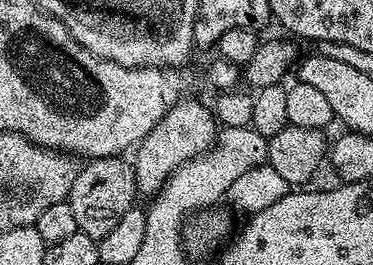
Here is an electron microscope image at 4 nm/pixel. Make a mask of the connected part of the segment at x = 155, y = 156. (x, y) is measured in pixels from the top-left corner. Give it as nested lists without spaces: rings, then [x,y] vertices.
[[[181,98],[165,113],[158,125],[135,148],[136,160],[131,160],[132,177],[141,196],[151,197],[164,187],[164,183],[183,163],[203,155],[216,141],[218,120],[211,106],[203,107],[196,99]]]

